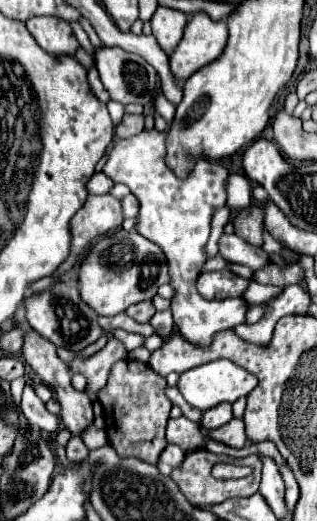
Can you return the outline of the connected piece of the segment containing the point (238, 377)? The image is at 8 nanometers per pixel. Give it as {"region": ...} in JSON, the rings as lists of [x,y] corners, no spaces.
{"region":[[[217,359],[217,361],[211,361],[211,363],[199,365],[195,369],[189,369],[177,381],[177,389],[181,391],[185,401],[189,405],[197,407],[199,411],[207,411],[207,409],[211,409],[211,407],[215,407],[223,401],[235,403],[239,397],[249,395],[255,389],[255,385],[257,385],[257,379],[249,371],[237,367],[235,363],[231,363],[227,359]]]}

